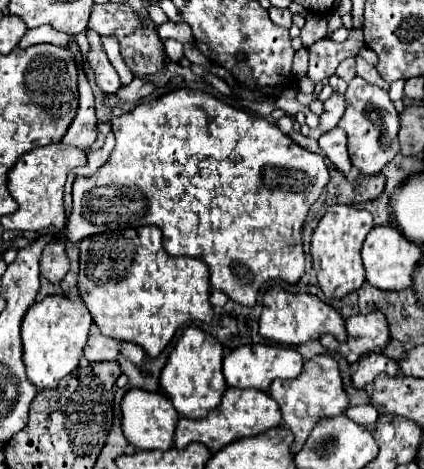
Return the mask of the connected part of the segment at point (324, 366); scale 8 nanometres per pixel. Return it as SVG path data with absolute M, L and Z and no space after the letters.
M323 353L323 355L315 355L313 359L305 361L303 365L303 373L297 379L289 379L289 381L273 381L273 385L269 387L271 397L279 403L281 413L283 413L283 423L293 431L295 441L291 445L293 453L299 453L309 437L309 433L313 431L313 427L327 417L337 417L341 413L347 411L349 407L349 395L343 387L343 379L339 373L339 365L337 361Z

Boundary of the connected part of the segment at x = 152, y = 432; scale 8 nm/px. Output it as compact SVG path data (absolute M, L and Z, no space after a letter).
M129 389L121 401L121 411L123 411L123 435L131 445L143 451L149 449L165 451L173 447L173 435L175 425L179 421L179 413L175 411L169 397L165 397L163 393L151 393L143 389Z

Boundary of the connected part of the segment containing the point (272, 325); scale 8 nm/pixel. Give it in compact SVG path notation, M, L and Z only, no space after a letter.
M273 285L263 295L263 311L259 319L259 333L265 339L271 339L275 343L283 345L301 345L311 339L319 339L325 333L335 335L339 341L347 341L345 333L345 319L339 309L327 305L317 295L309 293L287 293L283 287Z

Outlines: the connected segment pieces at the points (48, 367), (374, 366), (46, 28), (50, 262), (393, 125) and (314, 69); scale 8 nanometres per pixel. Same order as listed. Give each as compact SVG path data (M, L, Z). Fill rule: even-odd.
M47 295L45 299L33 303L23 317L21 337L23 337L23 363L27 367L29 381L39 389L55 389L57 383L73 373L83 355L85 341L89 337L89 327L93 317L81 301L81 295Z
M367 353L367 355L361 357L359 363L355 365L353 385L355 385L355 387L365 387L365 385L373 383L373 379L375 379L379 373L399 375L399 363L393 361L391 357L383 355L383 353Z
M41 25L37 29L31 29L25 33L25 37L21 39L21 45L23 49L31 47L31 45L37 45L37 43L51 43L51 45L57 45L57 47L63 47L63 49L69 49L71 47L71 37L53 29L51 25Z
M49 243L41 257L41 275L51 283L61 283L61 279L69 271L69 259L65 253L65 243Z
M353 77L345 91L347 109L339 121L339 127L347 133L349 139L349 157L353 167L357 167L363 175L379 173L397 153L399 153L399 113L389 99L387 91L377 85L367 83L361 77Z
M351 29L349 37L343 43L329 41L327 37L323 41L313 43L309 47L309 79L317 85L323 79L331 77L337 65L347 57L355 57L363 45L365 43L361 29Z

